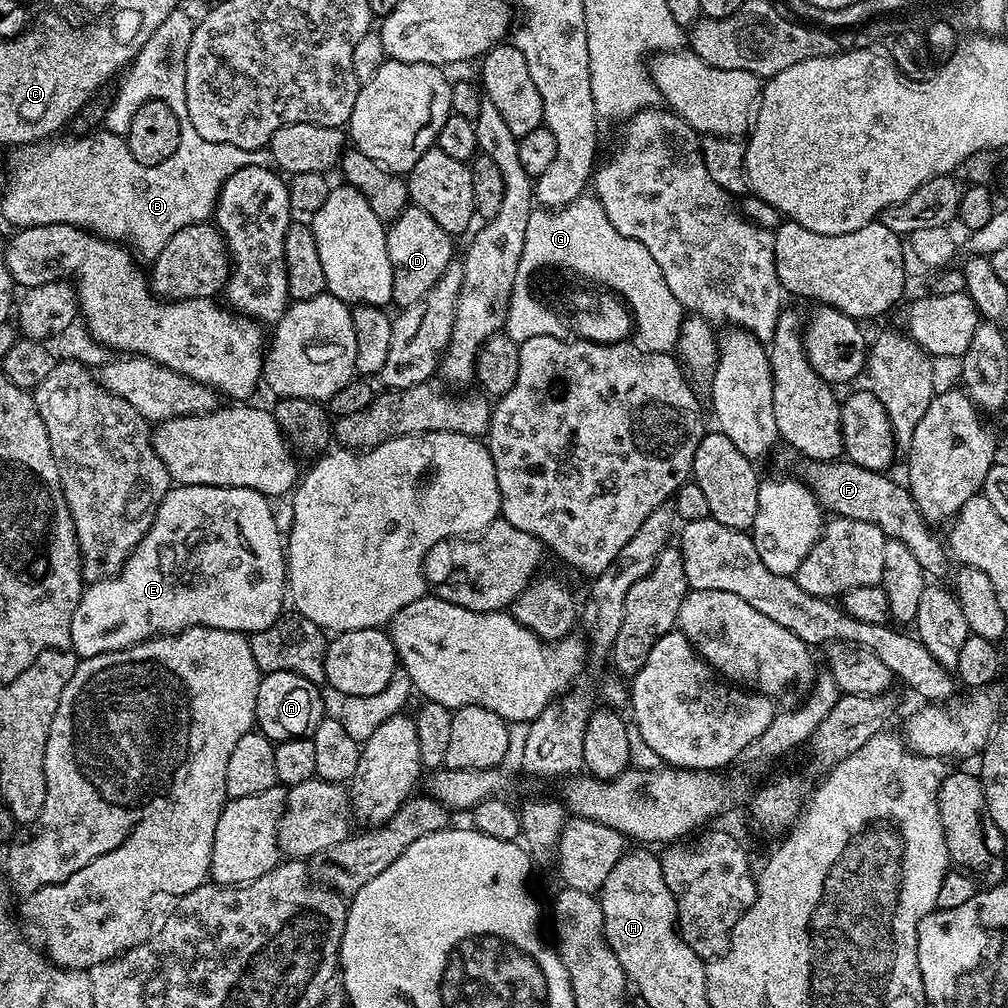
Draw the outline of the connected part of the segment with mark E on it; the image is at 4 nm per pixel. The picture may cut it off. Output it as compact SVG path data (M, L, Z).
M197 484L169 487L166 495L160 499L160 505L156 507L152 525L148 527L135 550L129 554L127 562L122 565L119 572L104 580L93 580L85 587L84 594L78 602L78 610L74 610L74 618L70 622L71 651L80 658L96 656L100 652L122 650L130 647L131 644L141 644L144 640L151 640L154 636L167 636L194 626L234 630L245 634L261 632L274 626L285 611L284 604L286 608L286 540L282 535L282 524L280 528L275 514L272 513L272 504L273 501L269 497L263 496L258 490L249 488L226 490L222 486L198 486Z

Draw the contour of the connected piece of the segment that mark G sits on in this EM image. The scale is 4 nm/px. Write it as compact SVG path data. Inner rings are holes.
M592 194L579 196L574 203L561 208L533 211L532 217L526 222L526 246L522 246L522 258L518 261L518 274L514 277L514 290L510 294L508 317L504 323L506 335L510 339L519 342L526 338L561 335L561 313L557 309L548 309L547 306L538 302L529 294L527 288L528 275L532 269L540 272L541 269L548 268L550 263L616 293L628 305L634 317L634 328L638 336L640 332L638 340L644 351L671 353L679 345L680 327L684 321L686 309L680 305L678 298L674 298L670 286L666 286L666 278L662 278L662 270L658 270L658 262L654 262L650 250L646 250L642 242L634 242L634 238L626 238L626 234L618 234L610 218L606 218L606 210L602 210L600 201Z

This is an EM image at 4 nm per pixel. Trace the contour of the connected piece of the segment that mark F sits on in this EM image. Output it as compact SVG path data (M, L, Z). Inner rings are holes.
M847 458L834 460L809 460L803 465L802 479L811 488L820 507L832 516L854 518L858 522L870 522L878 526L889 540L897 540L905 544L918 558L918 566L932 578L944 578L948 572L950 553L945 541L935 536L933 525L922 518L918 506L914 502L912 493L903 483L891 480L891 475L866 470L862 466L853 464Z

